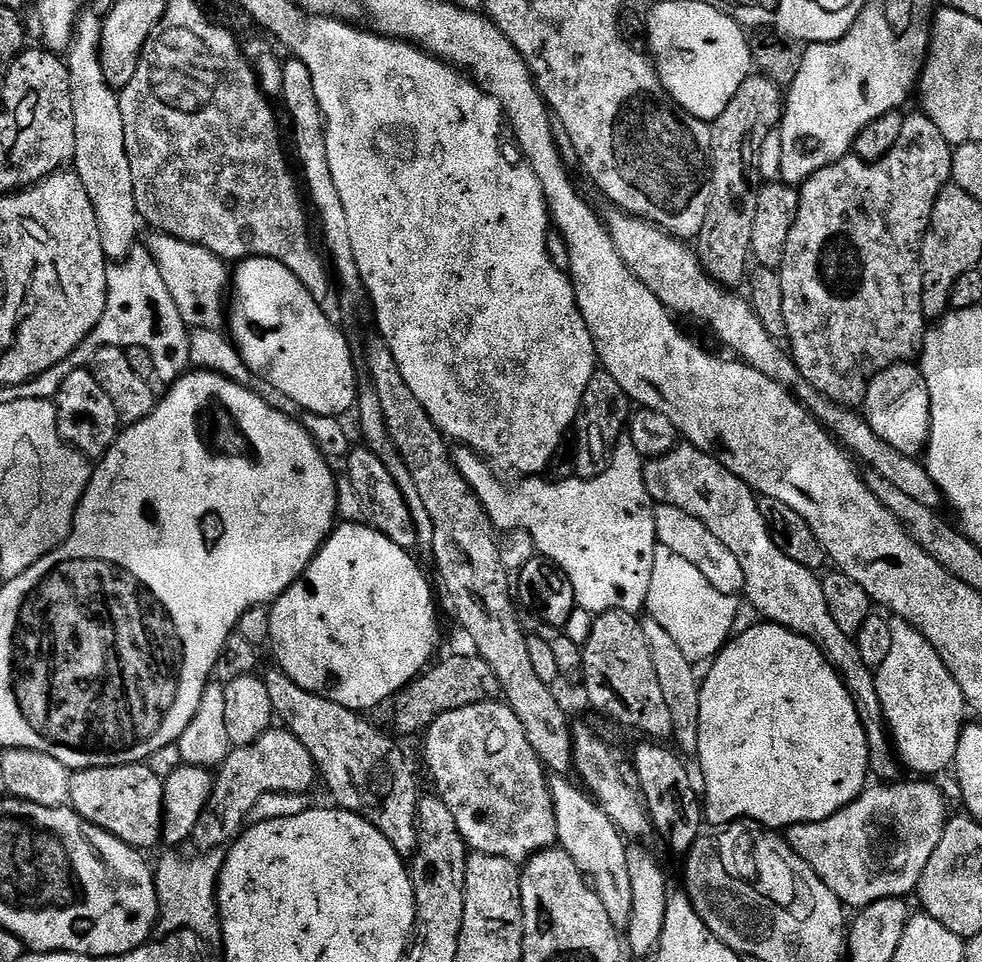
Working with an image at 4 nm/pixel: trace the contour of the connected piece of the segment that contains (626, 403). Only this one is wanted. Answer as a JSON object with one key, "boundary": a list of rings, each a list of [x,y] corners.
{"boundary":[[[598,370],[586,382],[586,390],[582,394],[580,408],[576,411],[574,421],[574,433],[576,432],[576,472],[580,478],[597,476],[603,472],[609,459],[610,453],[616,447],[616,441],[621,439],[626,428],[626,413],[630,408],[630,401],[625,396],[622,386],[614,382],[610,373]]]}

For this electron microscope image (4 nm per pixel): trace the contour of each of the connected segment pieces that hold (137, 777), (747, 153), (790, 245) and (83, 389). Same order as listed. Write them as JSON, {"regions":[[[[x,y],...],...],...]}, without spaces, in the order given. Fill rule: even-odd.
{"regions":[[[[116,762],[113,768],[85,766],[71,773],[68,781],[70,807],[92,824],[114,834],[131,848],[145,850],[162,840],[164,780],[144,762]]],[[[749,74],[742,82],[738,94],[733,98],[724,113],[717,120],[711,121],[712,137],[709,152],[709,173],[706,177],[705,192],[707,202],[704,207],[704,217],[700,234],[694,244],[694,251],[700,258],[700,264],[712,279],[725,286],[736,286],[740,279],[749,271],[750,253],[752,251],[752,226],[754,224],[754,210],[756,198],[754,187],[750,182],[756,162],[756,149],[759,148],[762,134],[773,131],[779,125],[784,115],[785,93],[781,85],[775,84],[768,76]]],[[[916,110],[913,116],[904,116],[904,125],[894,142],[894,146],[880,160],[871,162],[861,160],[855,154],[844,156],[835,160],[830,166],[818,170],[799,185],[800,205],[796,210],[794,224],[786,238],[786,246],[782,253],[782,262],[778,269],[778,287],[782,294],[782,318],[786,333],[787,347],[790,349],[792,361],[796,363],[797,370],[824,396],[828,396],[836,404],[856,406],[868,393],[868,384],[877,372],[886,370],[895,364],[911,361],[919,353],[926,331],[926,317],[922,306],[922,270],[920,269],[920,243],[924,240],[924,231],[934,210],[934,202],[940,191],[952,178],[952,154],[954,148],[942,138],[938,126],[930,122],[923,111]]],[[[87,367],[74,369],[61,382],[60,389],[54,395],[54,403],[60,434],[65,444],[88,458],[99,458],[112,447],[122,428],[122,417],[114,406],[112,396],[102,390]]]]}

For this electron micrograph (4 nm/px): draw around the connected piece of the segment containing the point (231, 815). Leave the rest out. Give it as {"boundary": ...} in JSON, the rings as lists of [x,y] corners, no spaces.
{"boundary":[[[273,726],[249,744],[233,747],[225,756],[212,781],[208,806],[196,824],[194,840],[200,844],[231,841],[241,831],[243,820],[251,814],[260,796],[267,792],[304,792],[317,780],[316,763],[310,758],[310,750],[287,727]]]}

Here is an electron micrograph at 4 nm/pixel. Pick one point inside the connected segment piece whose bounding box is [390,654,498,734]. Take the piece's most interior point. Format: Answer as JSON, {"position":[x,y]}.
{"position":[458,681]}

